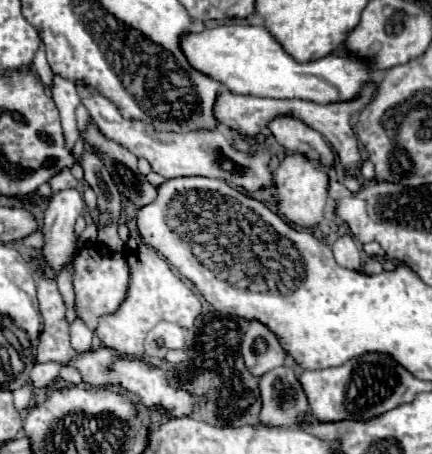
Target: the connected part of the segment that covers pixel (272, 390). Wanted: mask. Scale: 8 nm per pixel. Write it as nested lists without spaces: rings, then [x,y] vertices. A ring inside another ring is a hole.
[[[278,366],[266,372],[260,376],[258,388],[262,398],[262,410],[258,414],[260,426],[292,428],[308,422],[308,400],[292,368]]]

